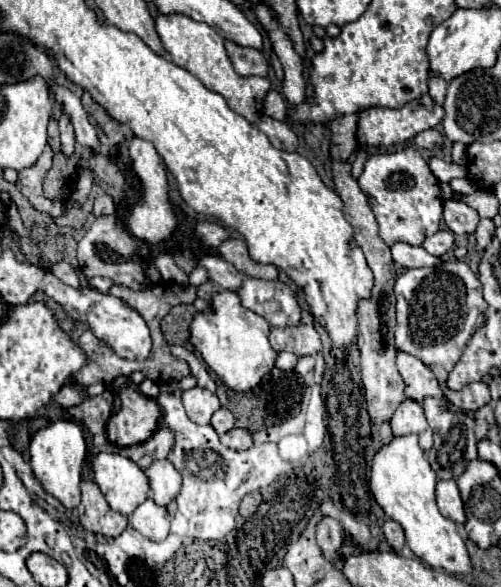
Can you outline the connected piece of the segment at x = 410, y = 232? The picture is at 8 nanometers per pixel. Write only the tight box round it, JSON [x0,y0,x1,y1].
[358,147,444,247]

